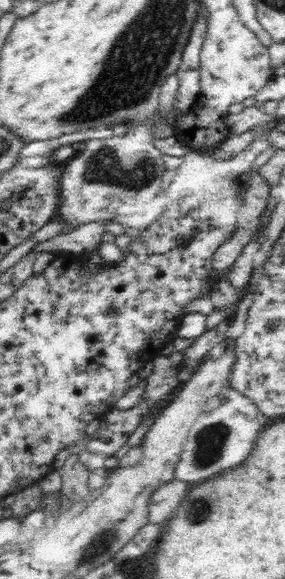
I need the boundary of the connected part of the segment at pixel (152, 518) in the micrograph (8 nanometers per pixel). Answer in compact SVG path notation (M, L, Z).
M173 478L160 485L148 503L148 523L164 524L177 511L177 508L184 500L191 486L183 481Z

